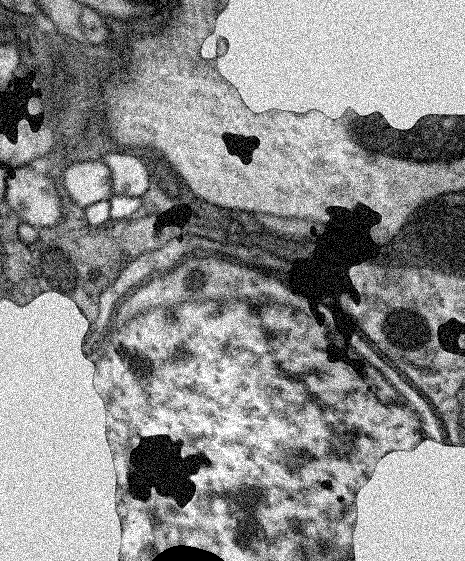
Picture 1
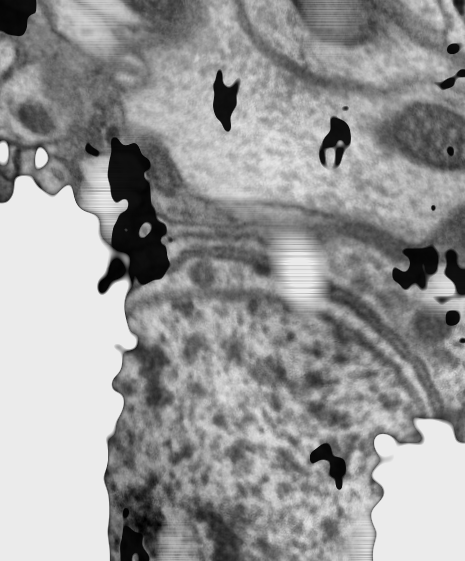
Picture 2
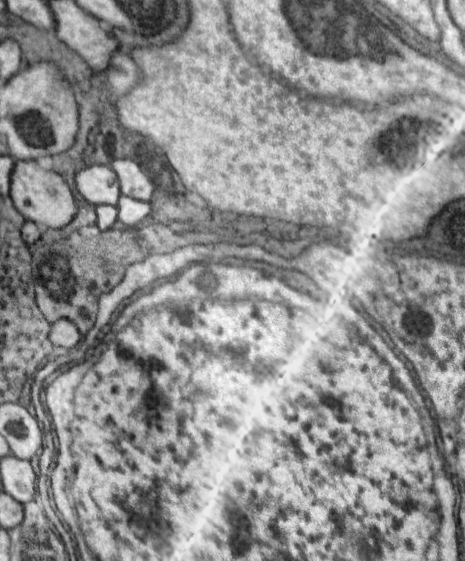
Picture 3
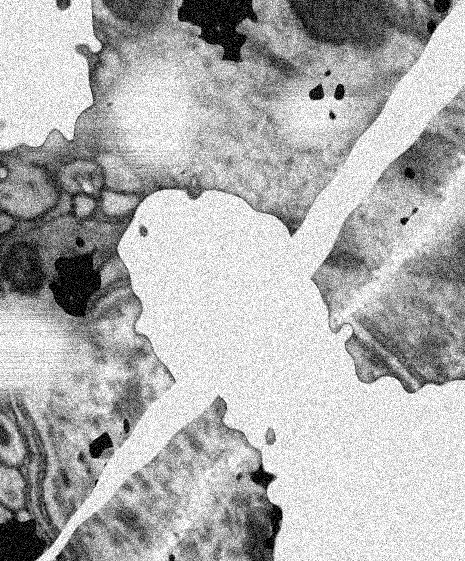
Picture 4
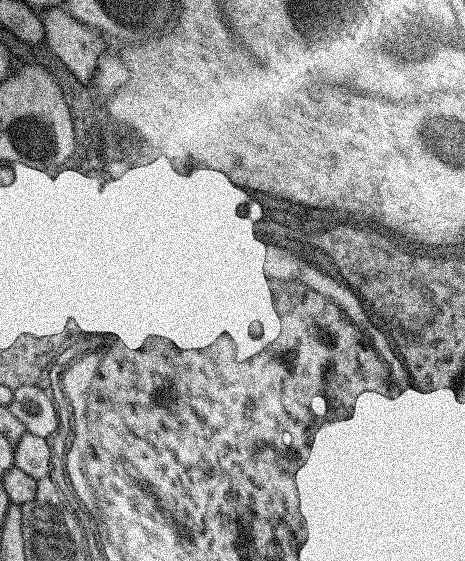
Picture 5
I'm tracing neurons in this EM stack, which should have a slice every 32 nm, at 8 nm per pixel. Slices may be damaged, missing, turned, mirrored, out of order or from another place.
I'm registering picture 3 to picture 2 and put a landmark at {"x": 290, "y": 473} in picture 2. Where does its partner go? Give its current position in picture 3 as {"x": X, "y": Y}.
{"x": 300, "y": 461}

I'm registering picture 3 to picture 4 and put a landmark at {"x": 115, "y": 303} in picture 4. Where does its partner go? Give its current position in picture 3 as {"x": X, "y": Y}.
{"x": 137, "y": 313}

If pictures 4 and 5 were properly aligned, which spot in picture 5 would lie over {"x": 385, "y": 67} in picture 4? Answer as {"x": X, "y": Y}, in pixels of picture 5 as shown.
{"x": 429, "y": 82}

